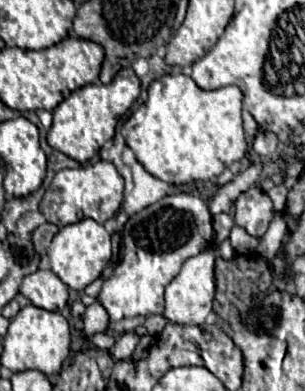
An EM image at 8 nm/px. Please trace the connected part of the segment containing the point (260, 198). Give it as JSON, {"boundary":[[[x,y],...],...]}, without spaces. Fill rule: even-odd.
{"boundary":[[[251,186],[235,200],[233,208],[235,208],[235,226],[243,228],[249,236],[257,240],[263,238],[273,214],[271,198],[261,188]]]}

